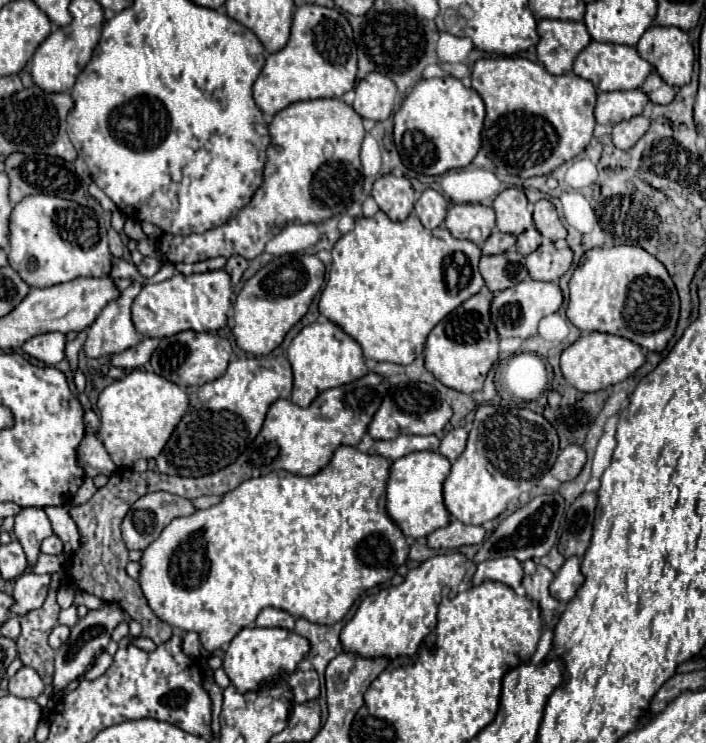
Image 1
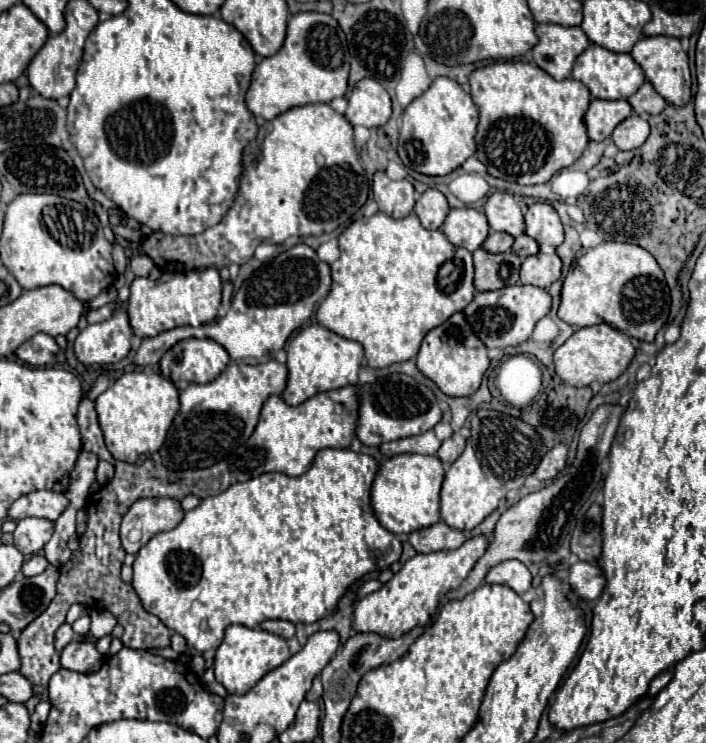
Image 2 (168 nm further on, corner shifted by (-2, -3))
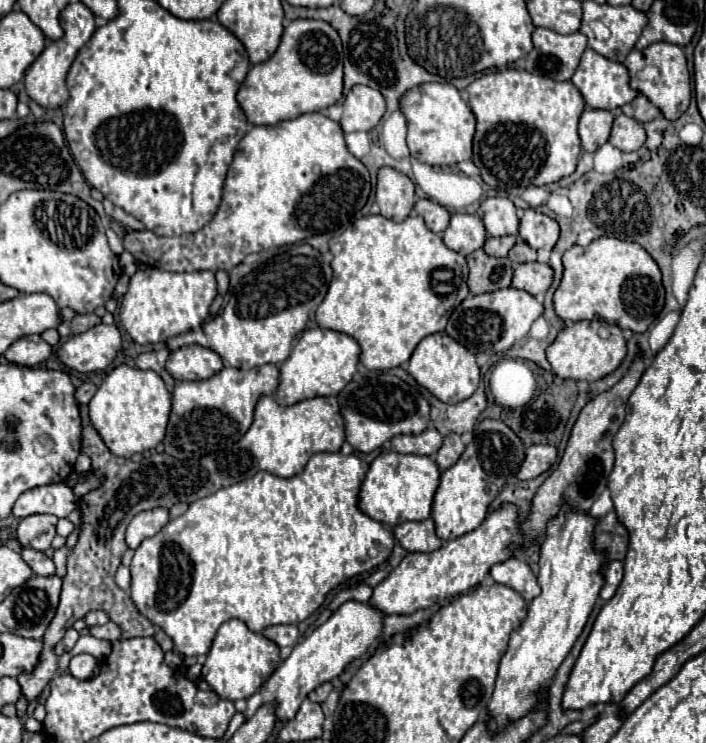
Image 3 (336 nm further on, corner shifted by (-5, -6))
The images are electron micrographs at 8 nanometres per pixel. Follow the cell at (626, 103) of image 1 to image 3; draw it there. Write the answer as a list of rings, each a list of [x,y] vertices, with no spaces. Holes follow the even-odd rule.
[[[586,108],[582,112],[580,124],[578,124],[578,136],[580,136],[582,148],[586,152],[596,152],[604,142],[608,142],[612,122],[614,122],[612,112]]]

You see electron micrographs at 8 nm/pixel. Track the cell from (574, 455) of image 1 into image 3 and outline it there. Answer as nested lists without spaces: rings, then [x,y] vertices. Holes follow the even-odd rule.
[[[532,444],[532,446],[526,446],[524,452],[526,452],[524,462],[516,472],[516,478],[520,480],[532,480],[540,476],[556,462],[556,456],[558,456],[556,448],[550,444]]]

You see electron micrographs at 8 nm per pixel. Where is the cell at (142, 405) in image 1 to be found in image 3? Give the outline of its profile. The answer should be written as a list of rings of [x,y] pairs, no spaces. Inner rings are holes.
[[[120,364],[102,380],[88,408],[92,426],[108,450],[116,456],[130,458],[132,454],[152,450],[162,442],[170,414],[170,392],[156,372]]]

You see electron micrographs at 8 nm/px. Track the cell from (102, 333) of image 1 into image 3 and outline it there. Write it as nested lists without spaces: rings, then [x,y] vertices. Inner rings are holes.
[[[98,324],[84,334],[76,334],[68,338],[54,352],[62,364],[80,374],[88,374],[94,370],[104,370],[120,350],[120,332],[118,328]]]

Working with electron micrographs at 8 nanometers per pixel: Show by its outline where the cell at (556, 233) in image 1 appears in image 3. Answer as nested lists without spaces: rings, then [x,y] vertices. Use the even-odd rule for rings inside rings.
[[[532,208],[524,210],[520,218],[520,228],[518,228],[520,238],[534,250],[552,250],[558,242],[558,222],[546,214],[540,214]]]

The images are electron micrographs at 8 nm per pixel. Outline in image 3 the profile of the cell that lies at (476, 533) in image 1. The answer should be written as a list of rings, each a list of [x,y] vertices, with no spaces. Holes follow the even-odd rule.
[[[426,518],[422,522],[402,522],[392,528],[394,538],[408,552],[434,552],[442,546],[442,540],[434,532],[434,520]]]

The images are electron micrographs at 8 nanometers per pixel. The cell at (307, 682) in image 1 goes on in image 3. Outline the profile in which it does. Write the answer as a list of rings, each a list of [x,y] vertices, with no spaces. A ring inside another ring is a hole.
[[[324,682],[322,686],[318,686],[316,690],[313,690],[309,695],[308,698],[312,702],[316,703],[323,703],[326,698],[328,698],[328,694],[330,694],[330,690],[332,690],[332,684],[330,682]]]

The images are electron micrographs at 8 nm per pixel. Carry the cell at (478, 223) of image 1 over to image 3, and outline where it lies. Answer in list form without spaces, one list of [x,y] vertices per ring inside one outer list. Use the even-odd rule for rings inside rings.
[[[452,214],[442,240],[450,250],[468,256],[474,250],[482,248],[486,240],[486,230],[476,214]]]

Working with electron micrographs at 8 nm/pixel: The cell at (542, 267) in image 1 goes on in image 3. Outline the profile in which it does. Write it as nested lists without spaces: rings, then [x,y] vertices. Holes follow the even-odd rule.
[[[530,262],[530,264],[518,264],[514,268],[514,276],[512,276],[512,284],[518,290],[526,290],[532,296],[544,294],[550,284],[552,284],[552,268],[548,264],[538,264],[538,262]]]

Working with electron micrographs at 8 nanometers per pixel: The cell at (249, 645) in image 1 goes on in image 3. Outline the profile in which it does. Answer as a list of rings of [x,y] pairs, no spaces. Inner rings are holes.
[[[226,620],[212,640],[206,662],[202,666],[202,676],[220,698],[234,702],[240,698],[250,698],[280,662],[280,650],[278,646],[274,646],[274,642],[270,642],[262,634],[250,632],[248,626],[240,620]]]

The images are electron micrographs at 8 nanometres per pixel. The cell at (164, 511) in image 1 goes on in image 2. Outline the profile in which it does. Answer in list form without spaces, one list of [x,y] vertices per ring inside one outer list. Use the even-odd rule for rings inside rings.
[[[155,497],[155,499],[139,499],[135,501],[123,517],[121,523],[121,543],[127,553],[137,553],[147,541],[161,533],[171,531],[183,519],[183,509],[177,499],[169,497]],[[131,531],[139,533],[139,539],[133,541],[129,537]]]

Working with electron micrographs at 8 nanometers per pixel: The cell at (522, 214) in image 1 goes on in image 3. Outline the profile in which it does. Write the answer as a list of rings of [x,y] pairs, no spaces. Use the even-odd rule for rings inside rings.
[[[486,198],[476,214],[482,218],[488,236],[506,236],[518,234],[518,216],[516,206],[508,198]]]

